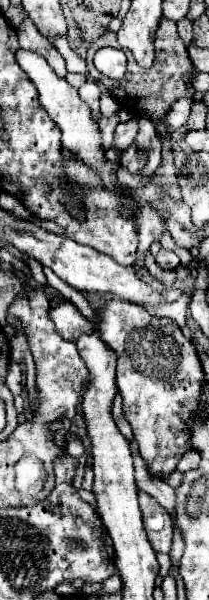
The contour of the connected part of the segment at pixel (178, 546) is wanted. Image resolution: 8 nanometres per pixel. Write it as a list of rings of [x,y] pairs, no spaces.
[[[174,527],[174,541],[172,541],[172,549],[170,549],[170,559],[172,559],[172,563],[174,565],[178,565],[178,561],[180,561],[180,557],[182,557],[182,551],[184,551],[184,541],[182,541],[182,537],[180,537],[180,531]]]

